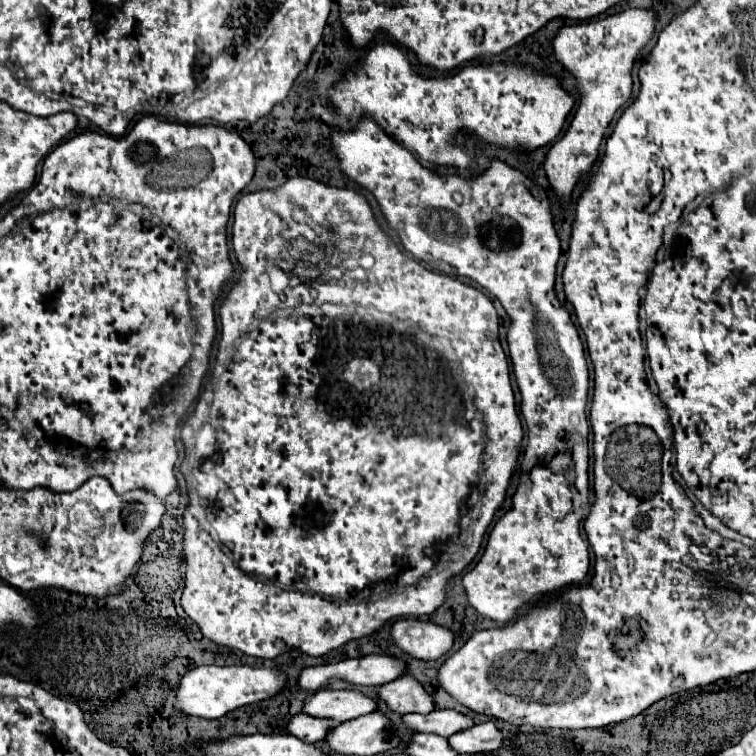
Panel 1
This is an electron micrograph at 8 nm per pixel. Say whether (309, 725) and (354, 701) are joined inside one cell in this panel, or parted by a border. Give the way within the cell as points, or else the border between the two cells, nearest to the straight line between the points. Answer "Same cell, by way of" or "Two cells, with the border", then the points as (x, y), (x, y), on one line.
Two cells, with the border (302, 713), (309, 714), (309, 716), (315, 716), (315, 718), (333, 719), (337, 724)

